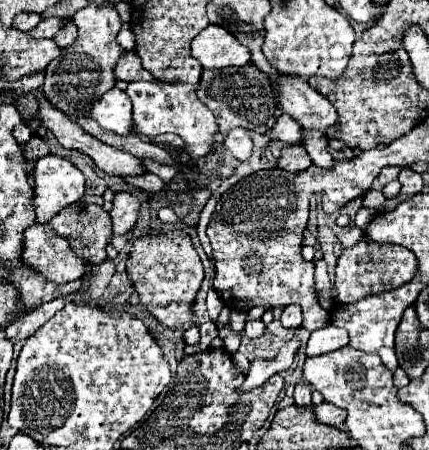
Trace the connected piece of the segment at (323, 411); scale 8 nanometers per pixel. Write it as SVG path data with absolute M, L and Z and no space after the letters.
M319 403L319 405L313 405L311 409L313 409L313 415L315 415L315 419L317 419L319 423L323 423L323 425L333 425L333 427L341 425L341 423L345 421L345 415L347 415L345 409L337 409L337 407L331 405L331 403Z

